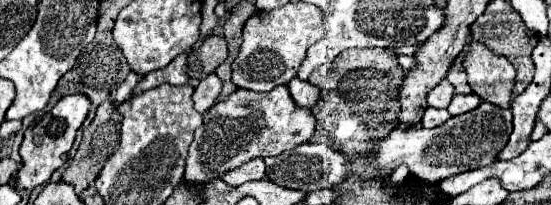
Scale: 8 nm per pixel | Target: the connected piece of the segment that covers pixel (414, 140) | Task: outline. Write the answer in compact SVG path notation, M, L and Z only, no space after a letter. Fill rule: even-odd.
M481 103L477 109L451 117L443 125L435 129L395 129L389 137L381 141L375 149L375 167L373 163L365 163L363 157L359 157L351 165L351 173L359 175L361 179L375 179L383 175L385 169L397 169L401 163L405 163L411 171L411 175L425 183L437 183L451 175L459 175L471 169L489 167L497 161L497 155L507 145L507 139L511 135L511 111L495 107L491 103Z

